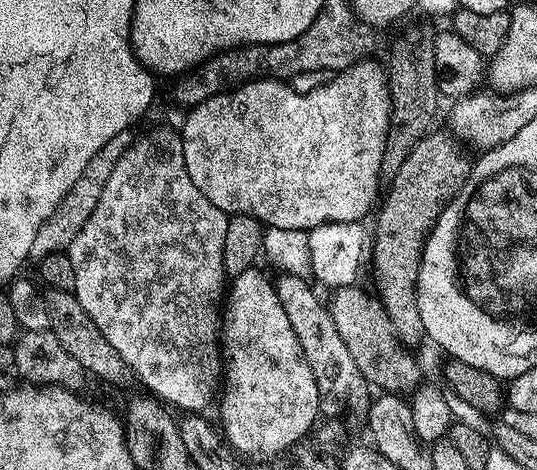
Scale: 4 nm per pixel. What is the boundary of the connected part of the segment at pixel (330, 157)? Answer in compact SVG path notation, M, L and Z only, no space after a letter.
M367 59L354 65L351 69L344 69L333 74L327 85L321 85L310 94L297 94L285 81L273 79L255 79L244 85L231 88L229 91L217 93L212 99L193 106L189 110L186 122L180 128L182 150L184 151L184 167L188 171L188 179L196 183L196 191L208 199L220 211L228 215L240 217L254 217L263 226L275 229L288 227L289 229L311 230L328 223L348 223L362 221L370 208L375 208L380 197L379 177L381 175L381 156L384 155L387 130L390 122L390 95L387 89L387 78L384 76L383 66L380 67L374 59Z

